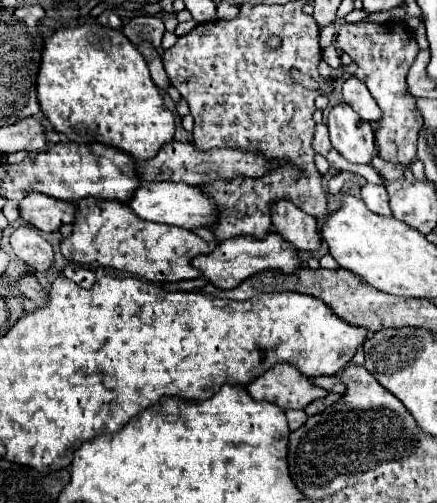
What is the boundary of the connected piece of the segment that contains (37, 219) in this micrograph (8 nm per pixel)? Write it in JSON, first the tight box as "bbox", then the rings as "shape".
{"bbox":[20,192,76,232],"shape":[[[32,192],[20,202],[20,214],[42,232],[56,232],[64,224],[74,224],[76,204]]]}

